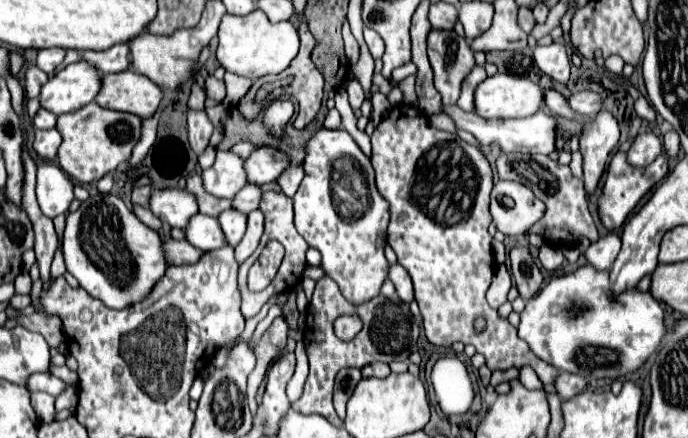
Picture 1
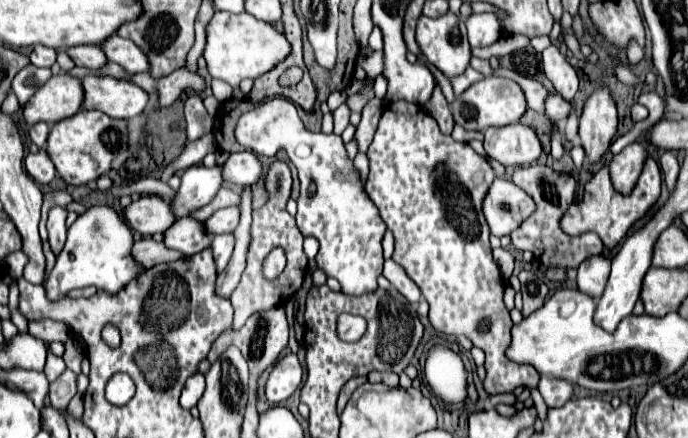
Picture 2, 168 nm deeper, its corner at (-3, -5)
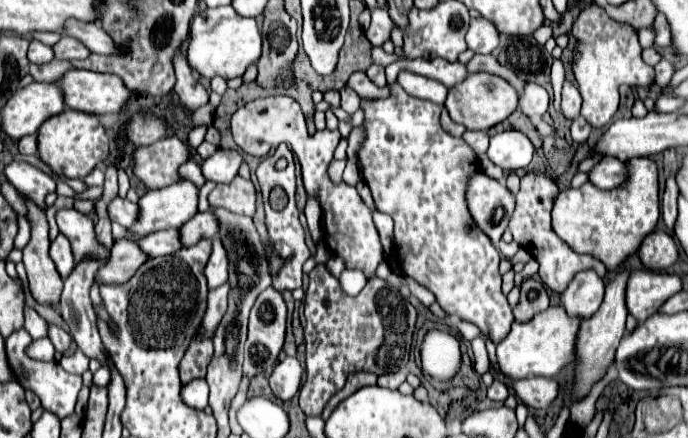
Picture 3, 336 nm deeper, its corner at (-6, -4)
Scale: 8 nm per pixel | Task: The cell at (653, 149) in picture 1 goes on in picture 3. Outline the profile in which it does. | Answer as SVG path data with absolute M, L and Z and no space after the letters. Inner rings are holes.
M602 157L590 171L588 181L598 189L612 189L622 185L626 179L626 167L614 157Z

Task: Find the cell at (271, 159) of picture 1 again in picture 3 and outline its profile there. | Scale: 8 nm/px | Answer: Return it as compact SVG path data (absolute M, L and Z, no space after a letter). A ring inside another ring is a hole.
M216 149L214 155L202 161L202 175L214 183L230 183L238 173L242 155L234 149Z

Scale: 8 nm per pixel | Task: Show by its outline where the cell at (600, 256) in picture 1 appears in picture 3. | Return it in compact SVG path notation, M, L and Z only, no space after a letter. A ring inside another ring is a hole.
M586 269L570 281L566 291L560 295L560 303L570 317L590 319L604 299L604 281L592 271Z

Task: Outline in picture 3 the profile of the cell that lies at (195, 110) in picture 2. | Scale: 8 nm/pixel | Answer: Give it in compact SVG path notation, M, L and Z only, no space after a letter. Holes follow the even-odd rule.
M178 47L178 51L174 53L174 59L172 59L172 65L174 65L174 73L176 73L176 85L174 85L174 91L180 99L180 103L188 109L188 111L194 111L198 109L200 105L208 103L208 91L198 83L194 81L192 77L192 69L188 67L188 61L186 61L186 55L182 53L182 49Z

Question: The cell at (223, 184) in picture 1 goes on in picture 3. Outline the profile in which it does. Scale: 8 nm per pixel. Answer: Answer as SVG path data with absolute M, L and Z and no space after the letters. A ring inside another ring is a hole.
M180 181L158 191L146 191L138 199L138 223L130 227L132 241L160 229L182 227L198 211L198 187L192 181Z

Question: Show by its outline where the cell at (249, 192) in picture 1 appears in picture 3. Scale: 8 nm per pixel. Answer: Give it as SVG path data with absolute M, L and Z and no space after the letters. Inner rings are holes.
M210 211L194 215L194 219L188 219L180 227L180 239L182 239L184 247L196 245L202 237L212 239L216 233L218 233L218 221Z

